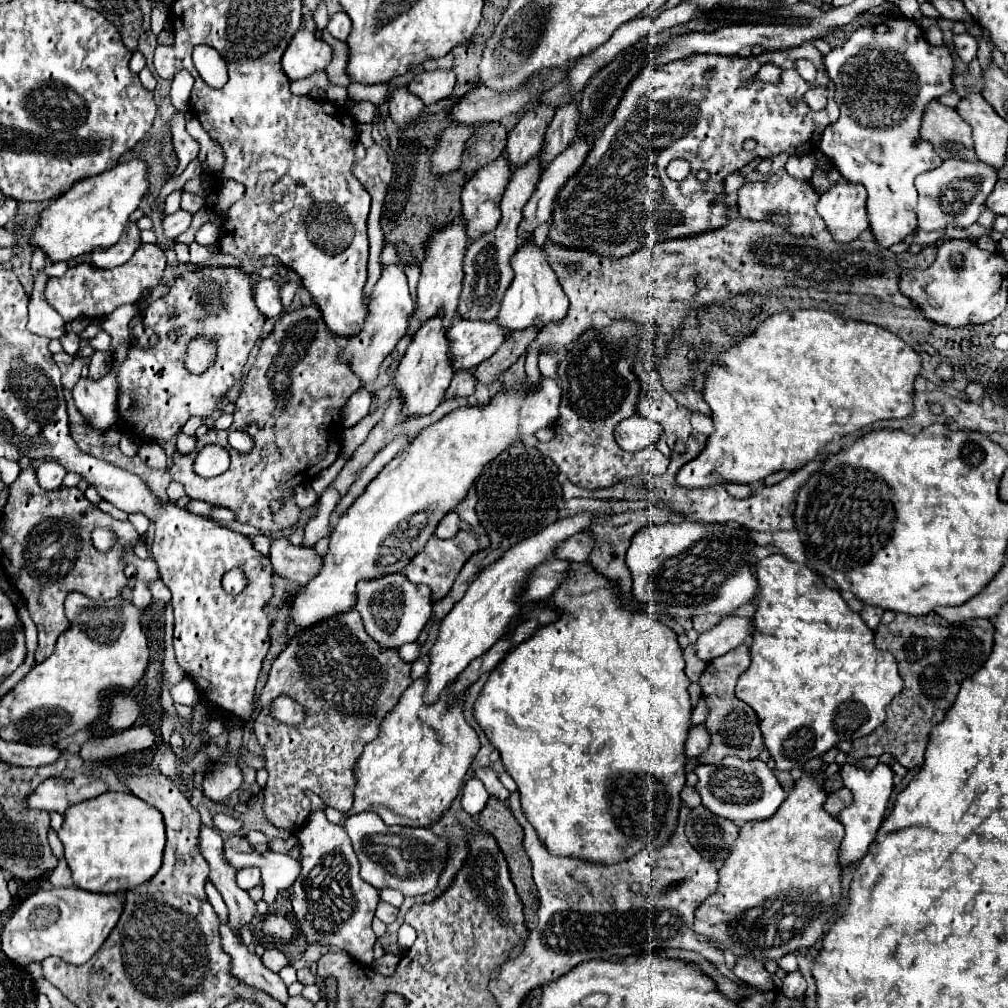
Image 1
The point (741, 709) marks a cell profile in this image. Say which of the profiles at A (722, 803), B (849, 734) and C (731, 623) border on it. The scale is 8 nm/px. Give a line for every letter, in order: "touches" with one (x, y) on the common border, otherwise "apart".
A: touches (729, 756)
B: touches (749, 704)
C: touches (728, 651)

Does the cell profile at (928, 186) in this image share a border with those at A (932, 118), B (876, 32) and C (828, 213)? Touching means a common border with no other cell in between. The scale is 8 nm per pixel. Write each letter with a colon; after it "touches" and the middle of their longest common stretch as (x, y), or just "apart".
A: touches (961, 159)
B: touches (917, 190)
C: apart

